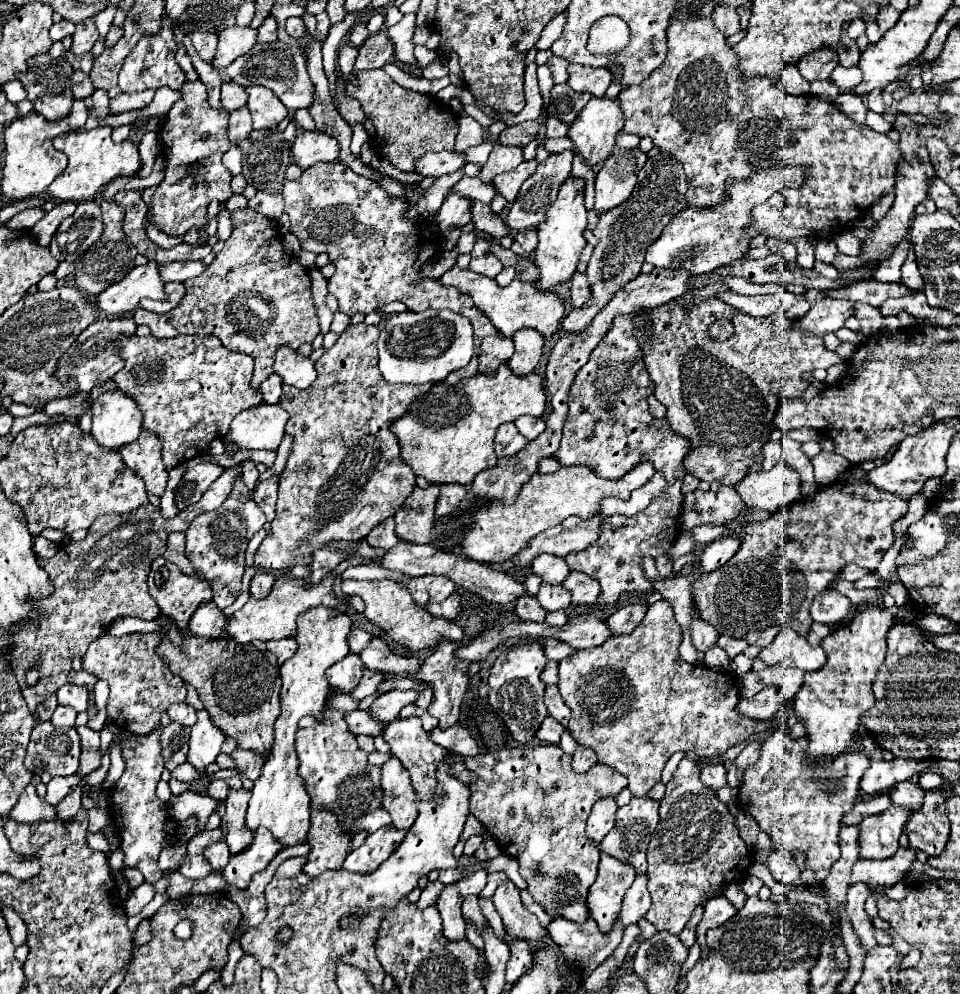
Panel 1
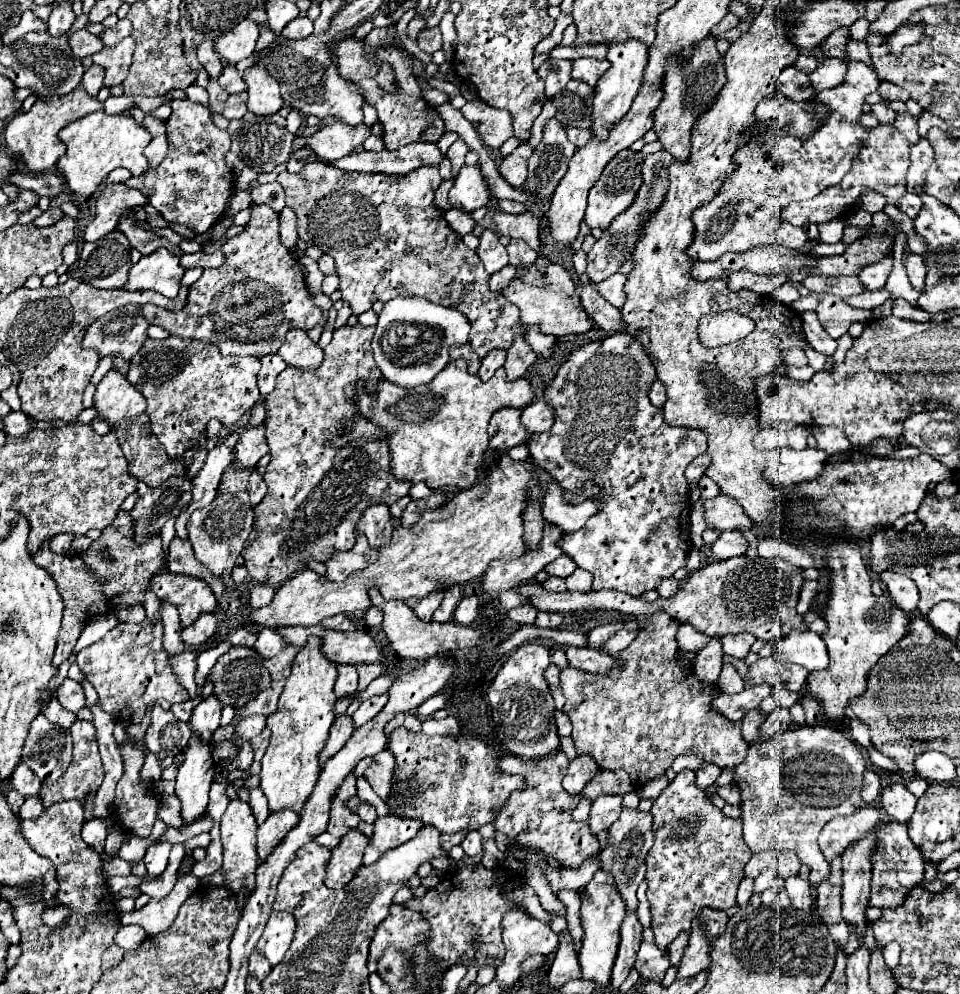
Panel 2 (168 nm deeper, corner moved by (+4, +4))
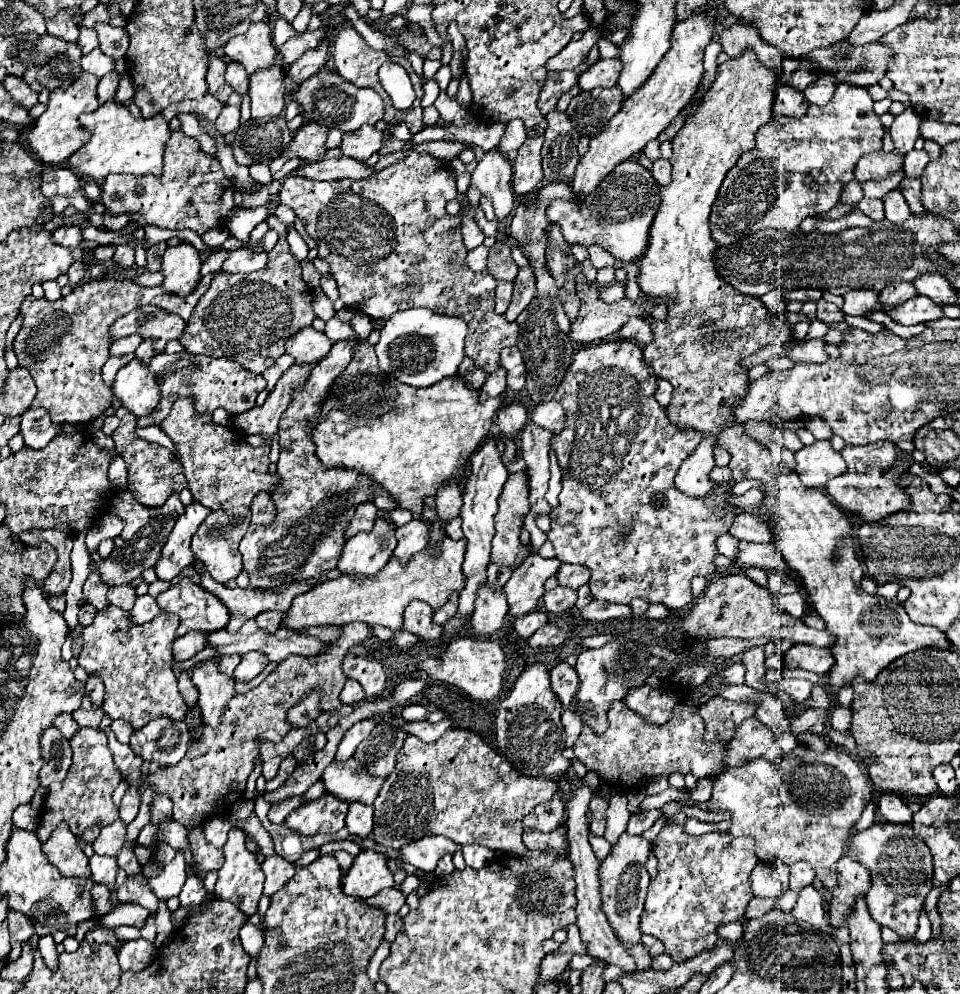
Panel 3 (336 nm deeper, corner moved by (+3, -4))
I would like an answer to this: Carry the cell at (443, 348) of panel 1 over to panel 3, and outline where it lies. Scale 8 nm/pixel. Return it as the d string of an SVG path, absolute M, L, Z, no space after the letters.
M411 308L391 316L383 330L381 340L375 344L379 366L403 384L427 388L443 378L453 378L463 360L463 340L467 324L459 316L441 316L429 308Z

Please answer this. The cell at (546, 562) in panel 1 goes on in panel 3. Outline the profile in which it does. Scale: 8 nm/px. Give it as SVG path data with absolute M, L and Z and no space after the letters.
M561 564L559 572L557 572L557 580L561 586L569 586L569 588L581 588L583 584L589 582L589 568L583 566L575 566L575 564Z

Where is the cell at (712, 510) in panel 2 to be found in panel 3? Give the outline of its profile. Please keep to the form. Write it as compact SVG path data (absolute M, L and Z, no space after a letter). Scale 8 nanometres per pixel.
M751 512L737 515L729 534L747 542L773 542L773 528L769 528L761 516Z

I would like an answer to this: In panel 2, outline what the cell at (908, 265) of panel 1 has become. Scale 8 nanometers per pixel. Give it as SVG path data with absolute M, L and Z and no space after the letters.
M906 252L906 270L908 270L908 278L910 278L910 284L922 292L924 290L924 276L926 276L926 268L924 268L924 262L918 254L912 254L912 252Z

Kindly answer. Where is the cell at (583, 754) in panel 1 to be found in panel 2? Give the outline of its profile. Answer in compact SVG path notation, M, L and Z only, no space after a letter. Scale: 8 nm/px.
M588 754L576 756L574 760L570 760L570 766L568 766L568 772L566 772L562 786L566 788L566 792L578 794L578 792L582 792L584 784L596 774L596 770L598 770L598 766Z

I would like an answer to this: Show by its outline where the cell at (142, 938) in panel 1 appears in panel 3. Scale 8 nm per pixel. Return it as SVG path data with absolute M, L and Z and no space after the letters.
M143 938L129 940L119 952L119 964L123 972L127 970L139 972L141 968L147 968L155 960L155 956L157 956L157 948L151 942Z

